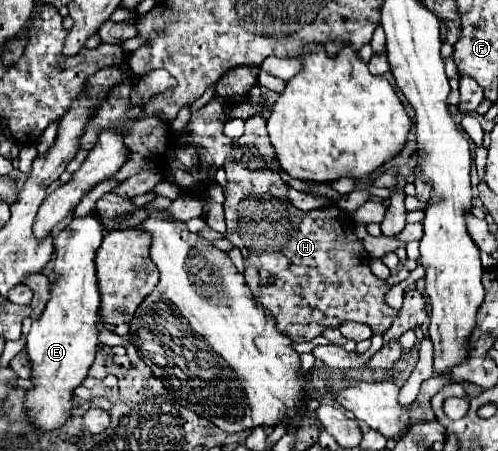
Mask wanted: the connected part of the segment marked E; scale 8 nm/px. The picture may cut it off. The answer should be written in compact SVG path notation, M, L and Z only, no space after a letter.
M87 214L87 216L73 216L71 222L69 222L61 232L57 232L57 234L53 236L53 246L55 246L55 268L53 268L53 276L55 276L55 280L51 282L51 296L49 296L49 302L47 302L43 314L41 314L37 320L33 320L31 330L29 330L29 334L27 334L27 354L29 354L29 360L31 360L31 364L33 364L33 386L31 386L31 390L27 392L27 408L29 408L29 414L31 414L31 418L33 418L33 424L35 424L41 432L55 430L55 428L59 428L59 426L69 418L69 414L71 414L71 396L73 396L73 390L83 382L83 378L87 376L87 370L89 370L89 366L93 364L95 354L97 354L97 330L95 330L95 324L99 322L99 316L97 316L97 314L99 314L99 290L97 290L97 278L95 278L95 262L93 262L93 258L95 258L95 252L97 252L101 240L103 240L103 226L101 226L99 218L93 216L93 214Z

